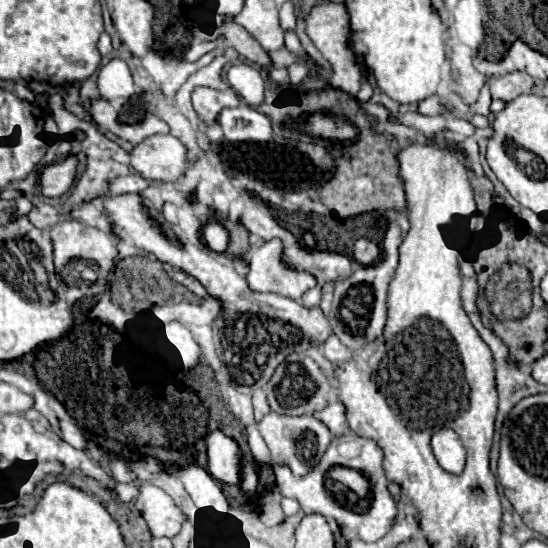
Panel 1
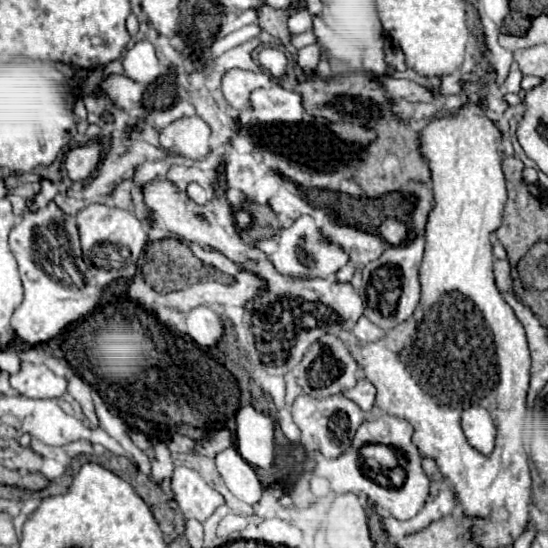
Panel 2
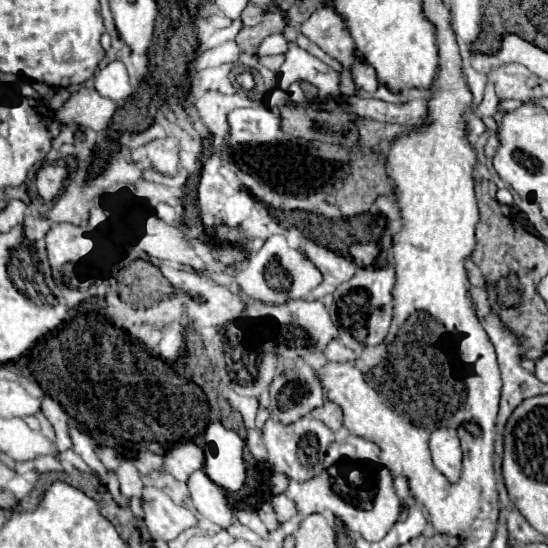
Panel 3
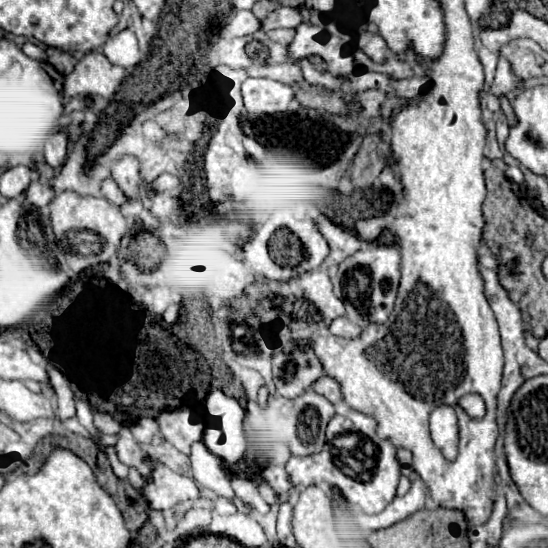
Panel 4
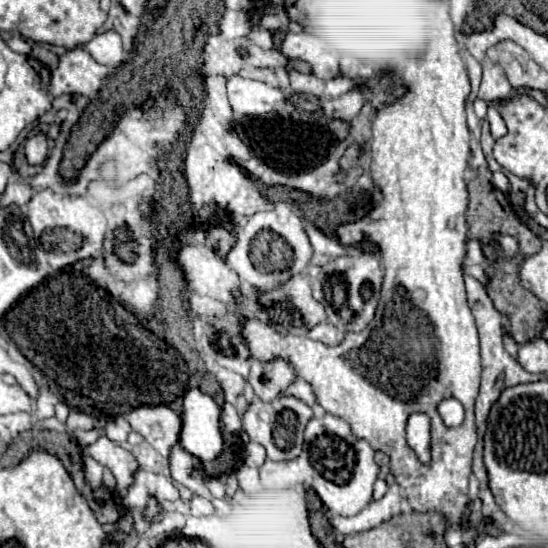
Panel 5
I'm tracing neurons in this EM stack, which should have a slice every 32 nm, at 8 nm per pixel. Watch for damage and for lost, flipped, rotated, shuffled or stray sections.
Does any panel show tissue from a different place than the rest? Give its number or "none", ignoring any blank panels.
none

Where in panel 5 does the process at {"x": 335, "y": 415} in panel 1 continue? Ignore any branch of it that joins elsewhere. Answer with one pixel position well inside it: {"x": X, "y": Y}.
{"x": 299, "y": 389}

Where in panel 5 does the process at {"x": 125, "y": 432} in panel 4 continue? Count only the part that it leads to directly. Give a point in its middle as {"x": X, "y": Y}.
{"x": 124, "y": 464}

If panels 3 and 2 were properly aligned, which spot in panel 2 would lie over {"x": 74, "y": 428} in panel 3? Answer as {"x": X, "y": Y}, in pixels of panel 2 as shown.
{"x": 105, "y": 410}

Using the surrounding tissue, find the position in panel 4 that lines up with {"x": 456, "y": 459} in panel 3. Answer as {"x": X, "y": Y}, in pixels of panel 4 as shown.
{"x": 456, "y": 436}

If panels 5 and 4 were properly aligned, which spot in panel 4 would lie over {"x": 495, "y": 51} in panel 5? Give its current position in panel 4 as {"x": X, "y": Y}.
{"x": 509, "y": 44}

